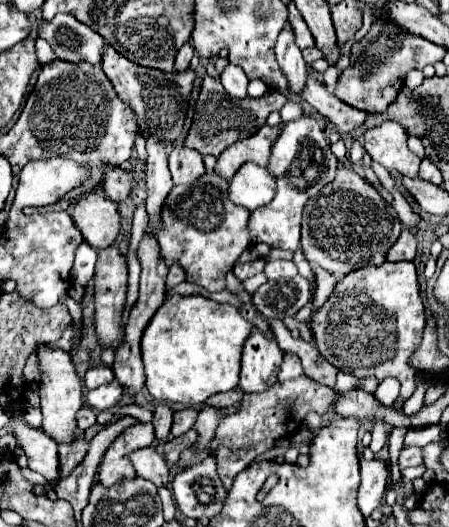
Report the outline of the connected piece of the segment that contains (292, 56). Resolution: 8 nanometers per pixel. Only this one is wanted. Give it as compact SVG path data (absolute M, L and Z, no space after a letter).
M285 22L283 30L279 32L275 54L277 54L277 62L279 62L281 70L285 72L287 80L289 80L291 96L301 98L301 90L303 90L305 78L307 78L307 64L301 56L301 50L297 48L295 34L293 34L293 28L289 22Z

